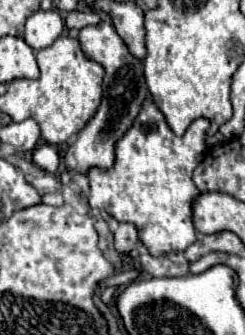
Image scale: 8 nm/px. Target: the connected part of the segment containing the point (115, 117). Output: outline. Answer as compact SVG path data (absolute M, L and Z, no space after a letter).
M100 22L96 26L86 26L80 30L80 46L84 54L98 62L106 74L104 74L104 96L98 112L94 118L84 126L84 130L78 134L74 144L68 148L64 156L64 164L68 170L74 170L78 174L86 174L92 168L108 170L114 164L114 146L116 142L132 128L132 122L136 120L136 114L140 114L140 106L150 98L146 80L144 80L144 64L136 56L128 52L128 46L124 40L116 34L114 26L110 22Z

